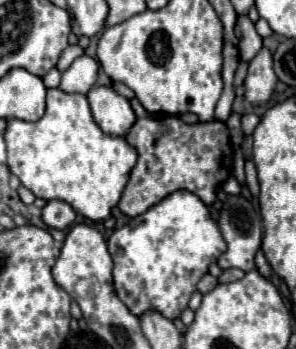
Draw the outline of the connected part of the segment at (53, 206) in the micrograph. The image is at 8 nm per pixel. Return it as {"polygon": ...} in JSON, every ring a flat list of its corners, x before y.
{"polygon":[[49,200,41,212,41,218,47,226,57,228,57,230,65,230,69,224,73,224,75,210,63,200]]}

